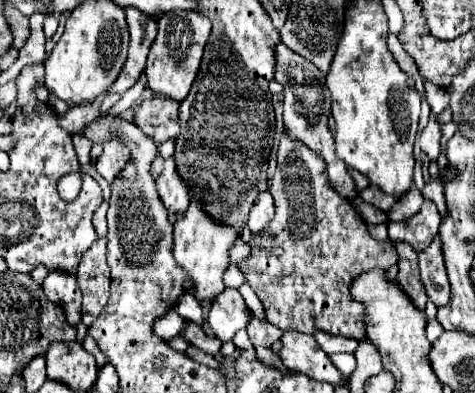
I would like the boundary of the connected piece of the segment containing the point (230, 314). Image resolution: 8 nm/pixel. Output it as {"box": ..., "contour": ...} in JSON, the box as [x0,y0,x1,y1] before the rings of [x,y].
{"box":[208,289,248,343],"contour":[[[224,289],[214,299],[208,323],[222,343],[232,341],[236,331],[248,325],[248,307],[238,289]]]}

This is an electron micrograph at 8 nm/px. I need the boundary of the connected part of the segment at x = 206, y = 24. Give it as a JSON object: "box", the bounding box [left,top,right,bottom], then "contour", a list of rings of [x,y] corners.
{"box":[146,11,212,101],"contour":[[[170,11],[162,15],[158,19],[158,35],[150,47],[146,61],[148,87],[154,93],[164,93],[168,97],[182,101],[196,79],[202,51],[210,37],[210,31],[212,31],[212,23],[198,11]]]}

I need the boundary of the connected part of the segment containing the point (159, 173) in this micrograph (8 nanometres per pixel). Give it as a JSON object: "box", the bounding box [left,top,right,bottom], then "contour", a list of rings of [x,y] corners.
{"box":[152,155,190,217],"contour":[[[158,155],[152,163],[152,175],[154,179],[158,179],[158,193],[162,195],[162,203],[166,203],[170,217],[186,211],[186,207],[190,205],[190,187],[178,175],[174,157],[162,159]]]}

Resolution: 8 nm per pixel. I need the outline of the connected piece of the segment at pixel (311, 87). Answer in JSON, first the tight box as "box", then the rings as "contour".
{"box":[274,43,358,199],"contour":[[[278,43],[274,47],[274,55],[276,55],[274,79],[284,85],[284,125],[288,129],[288,133],[294,135],[294,139],[302,139],[302,143],[306,143],[312,151],[316,151],[318,155],[322,155],[326,159],[330,183],[334,183],[334,187],[340,195],[344,195],[346,199],[356,197],[358,195],[356,183],[348,175],[342,159],[338,159],[334,155],[334,139],[332,139],[332,133],[328,131],[330,93],[326,89],[324,75],[308,59],[302,59],[294,51],[290,51],[284,43]]]}

